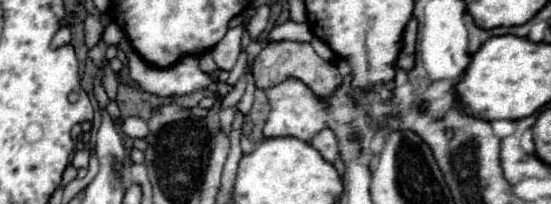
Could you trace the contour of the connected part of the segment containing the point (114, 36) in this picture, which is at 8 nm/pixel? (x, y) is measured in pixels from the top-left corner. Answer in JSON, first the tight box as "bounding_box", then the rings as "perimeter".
{"bounding_box":[104,23,124,45],"perimeter":[[[110,23],[110,25],[106,27],[106,31],[104,31],[104,41],[106,41],[106,45],[116,45],[122,37],[124,37],[124,33],[122,33],[122,29],[120,29],[116,23]]]}

